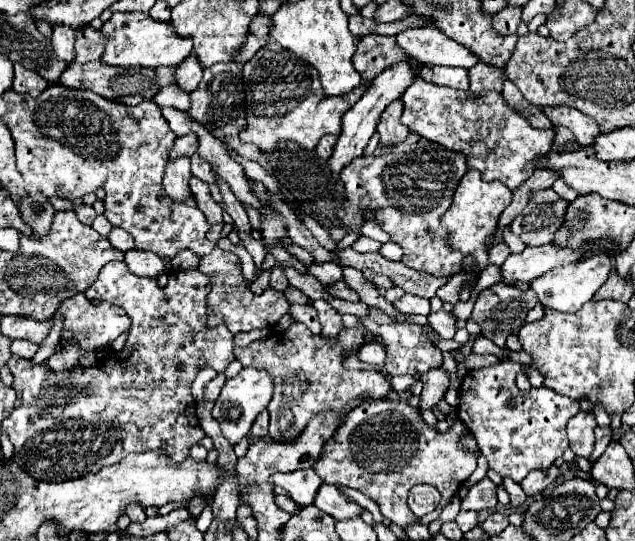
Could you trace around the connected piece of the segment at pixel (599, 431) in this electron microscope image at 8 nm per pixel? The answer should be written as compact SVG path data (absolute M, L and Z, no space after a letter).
M598 426L596 428L596 444L594 444L594 452L592 452L592 460L590 462L594 462L596 458L600 458L604 454L606 446L612 442L612 436L614 436L614 432L612 432L610 426L606 426L606 428Z

